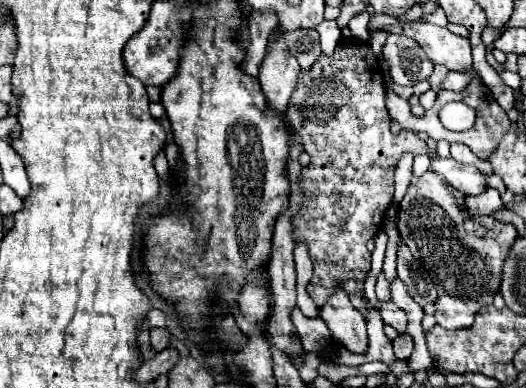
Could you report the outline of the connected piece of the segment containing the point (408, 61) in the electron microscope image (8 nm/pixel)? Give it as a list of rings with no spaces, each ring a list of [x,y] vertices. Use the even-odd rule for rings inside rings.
[[[388,35],[384,57],[390,63],[390,77],[396,85],[414,85],[432,75],[432,61],[406,35]]]

